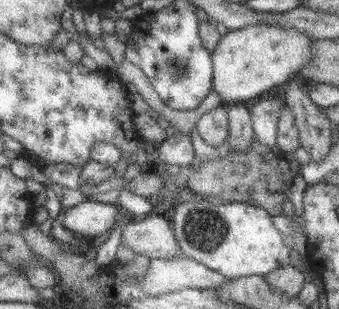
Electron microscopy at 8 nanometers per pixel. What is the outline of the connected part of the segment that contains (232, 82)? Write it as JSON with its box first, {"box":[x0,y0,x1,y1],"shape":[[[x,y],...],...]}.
{"box":[211,24,312,102],"shape":[[[256,24],[228,30],[211,53],[211,91],[216,92],[222,102],[248,101],[272,87],[275,89],[285,84],[290,75],[300,73],[300,67],[309,59],[312,59],[312,38],[296,32],[294,28]]]}

